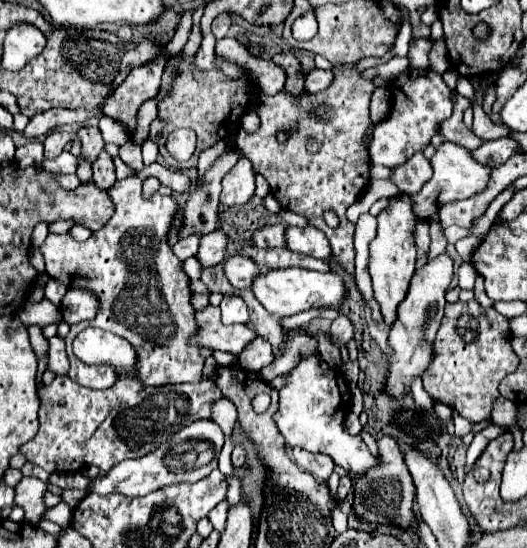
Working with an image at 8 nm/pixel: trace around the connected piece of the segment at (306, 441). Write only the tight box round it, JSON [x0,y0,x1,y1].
[275,355,379,473]

